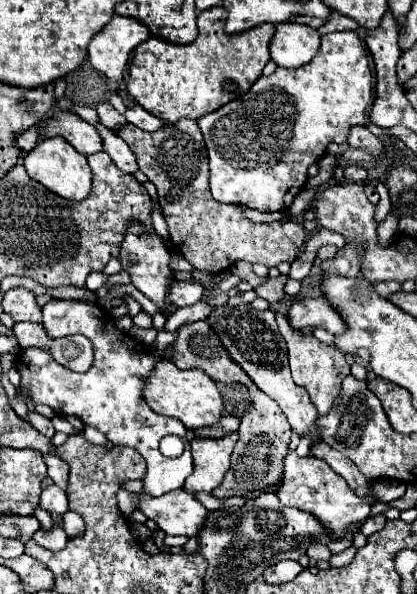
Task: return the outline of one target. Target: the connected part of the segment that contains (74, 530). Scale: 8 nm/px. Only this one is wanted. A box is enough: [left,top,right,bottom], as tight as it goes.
[63,511,85,538]

